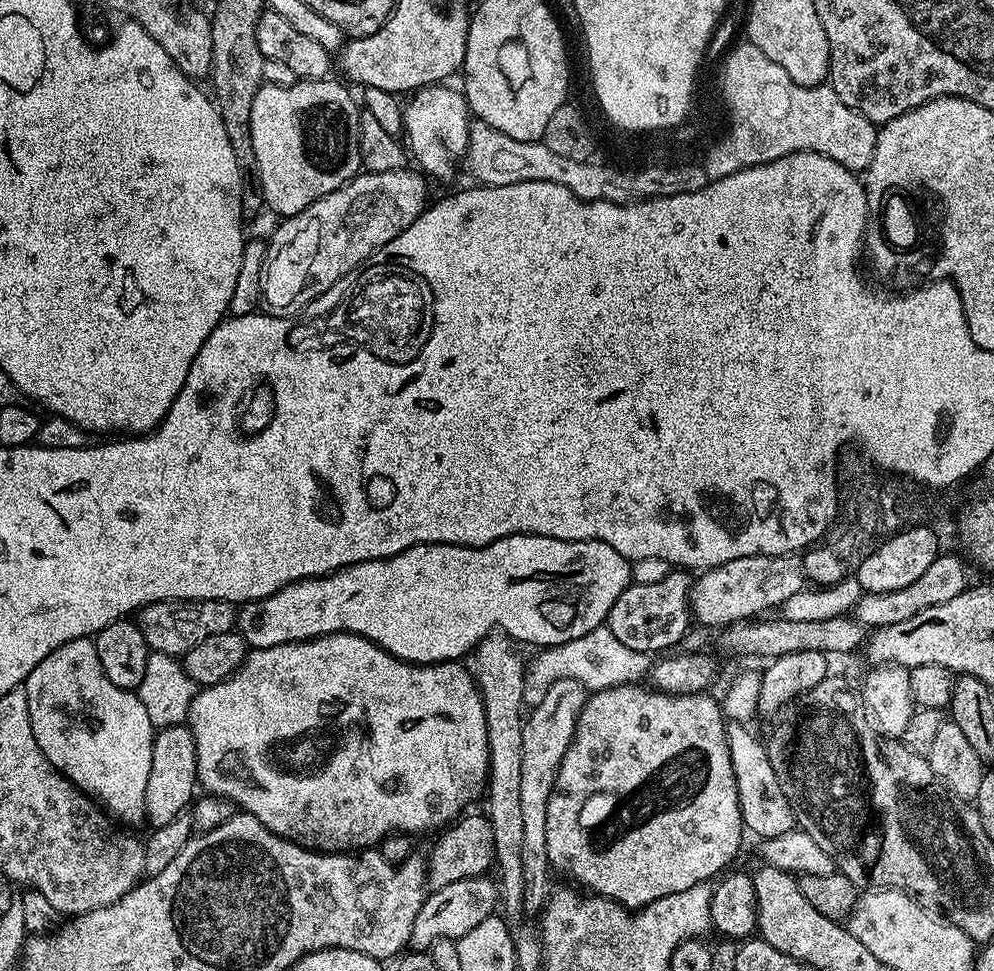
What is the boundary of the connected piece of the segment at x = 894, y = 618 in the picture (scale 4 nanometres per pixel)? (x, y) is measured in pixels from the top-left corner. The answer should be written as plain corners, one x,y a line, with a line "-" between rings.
941,554
934,562
930,562
929,568
922,573
922,578
918,578
918,582
910,582
910,586
902,586
902,590
864,592
855,604
854,620
857,625
873,629
894,626
894,622
902,622
930,606
950,602
950,598
962,594
969,584
967,566
956,556

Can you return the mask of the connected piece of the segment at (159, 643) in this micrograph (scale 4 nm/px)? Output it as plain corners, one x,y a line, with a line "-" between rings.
163,600
139,609
138,623
151,651
183,658
210,634
233,631
238,624
238,608
224,600

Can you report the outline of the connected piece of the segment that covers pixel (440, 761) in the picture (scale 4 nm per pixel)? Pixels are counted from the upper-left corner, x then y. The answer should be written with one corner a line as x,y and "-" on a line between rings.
332,632
329,636
316,636
313,640
299,640
282,646
251,649
248,655
245,656
244,661
240,663
239,670
231,672
222,682
201,687
192,700
186,727
194,734
194,742
196,743
196,778
199,787
205,793
231,800
237,809
249,812
254,818
258,818
258,822
262,822
262,826
266,826
274,834
284,836
288,840
294,840
297,844
303,844
305,848
323,850
328,854
341,850
363,850
379,845
380,841
386,839
392,832
417,834
416,832
428,832
431,828
443,829
453,823
467,809
464,807
479,792
481,795
485,791
488,782
488,727
486,726
486,714
484,713
484,699
480,696
480,689
476,683
475,675
471,671
468,673
462,665
463,663
454,660
446,660
443,664
408,664
405,660
391,656
384,648
379,648
373,640
367,640
366,637
358,636
354,632

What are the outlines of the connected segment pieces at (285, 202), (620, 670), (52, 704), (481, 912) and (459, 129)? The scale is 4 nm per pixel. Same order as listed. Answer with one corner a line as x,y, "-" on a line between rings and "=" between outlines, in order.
307,78
297,79
295,84
291,86
278,86
277,84
269,84
267,82
260,85
260,89
254,94
254,104
250,106
249,130
250,138
253,140
254,154
257,156
258,170
260,171
262,190
264,191
263,203
269,208
272,207
277,212
277,217
287,218
298,214
302,210
306,210
306,206
310,206
314,202
318,202
318,198
322,198
326,194
330,194
334,190
338,190
347,184
349,180
355,178
361,171
360,163
360,113
361,109
352,101
352,96
343,88
345,85
339,79
325,78
323,80
309,80
=
606,626
590,630
582,638
574,638
565,644
545,647
536,657
531,657
524,678
524,703
535,706
542,702
546,690
559,680
573,680
584,685
589,693
601,692
619,684
640,682
651,673
654,660
649,653
630,650
622,646
=
95,639
71,640
58,646
58,650
46,654
46,658
34,666
22,687
28,695
30,722
42,754
46,754
46,758
75,788
98,802
109,817
124,826
143,825
146,820
144,795
146,782
150,779
154,729
150,714
146,714
146,706
142,706
139,695
127,688
114,686
114,682
106,678
106,670
102,670
102,662
98,662
=
485,874
475,880
450,882
450,886
429,891
425,895
422,910
418,910
418,918
414,920
411,947
416,950
430,950
434,942
439,940
458,941
462,934
474,930
478,922
486,922
486,918
493,916
498,908
498,884
490,877
491,875
=
429,86
411,93
409,104
403,105
404,130
406,148
413,161
417,160
419,171
429,177
437,176
444,180
456,168
456,159
463,157
468,151
468,137
470,135
470,109
467,100
464,99
463,91
456,92
449,86

